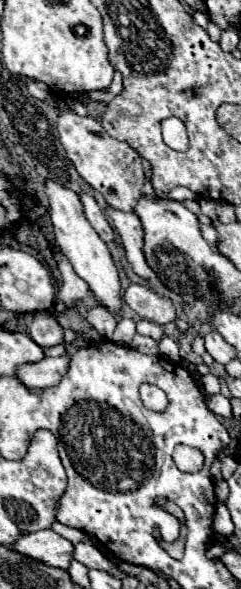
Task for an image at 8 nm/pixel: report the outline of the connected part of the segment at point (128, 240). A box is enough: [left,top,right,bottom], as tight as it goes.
[107,206,155,278]

